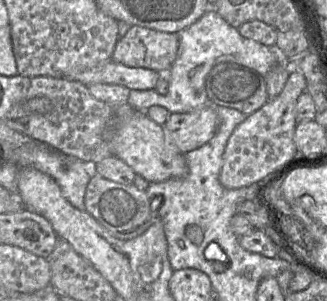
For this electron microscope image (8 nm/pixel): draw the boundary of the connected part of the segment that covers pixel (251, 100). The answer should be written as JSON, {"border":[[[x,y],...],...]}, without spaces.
{"border":[[[236,62],[215,64],[205,79],[209,103],[250,115],[268,102],[265,77]]]}

